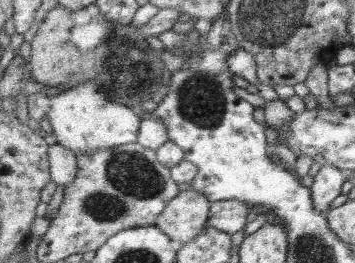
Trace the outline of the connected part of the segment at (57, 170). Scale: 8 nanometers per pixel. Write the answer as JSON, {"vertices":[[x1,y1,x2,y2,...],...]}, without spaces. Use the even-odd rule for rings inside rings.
{"vertices":[[59,142,52,145,51,171,53,181,57,186,61,186,64,191,68,190,68,186,74,184,80,174,80,162,77,154]]}

